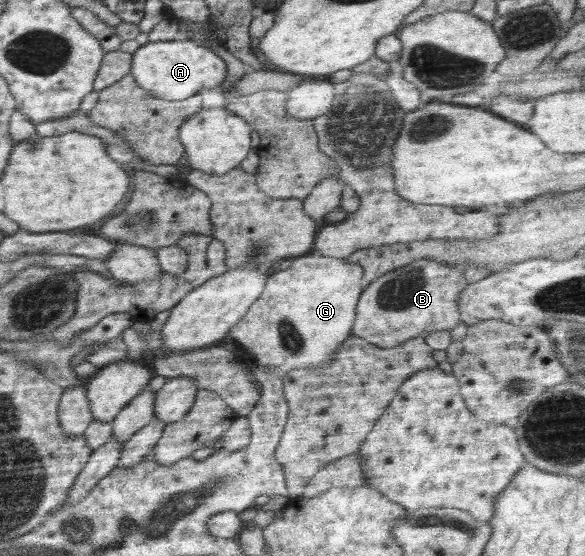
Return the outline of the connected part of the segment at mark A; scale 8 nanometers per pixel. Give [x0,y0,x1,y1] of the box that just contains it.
[131,39,227,101]

